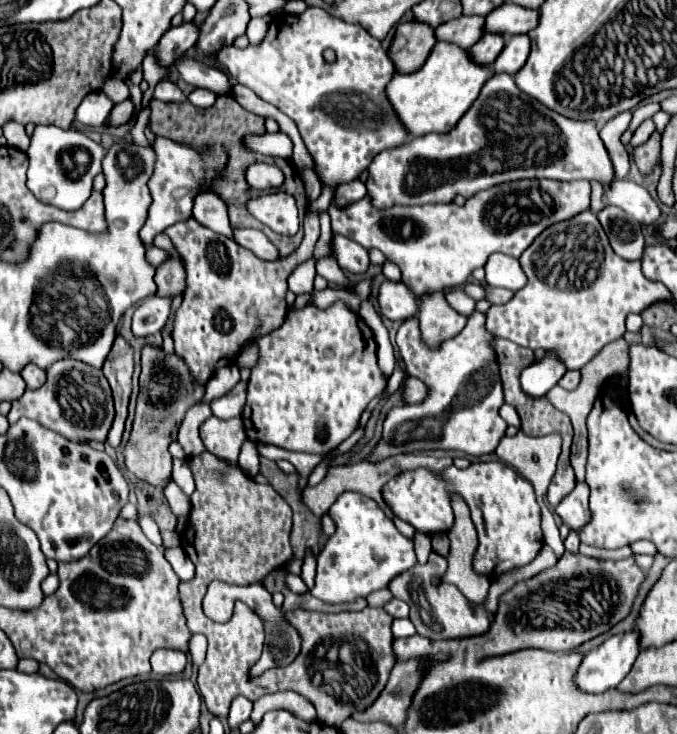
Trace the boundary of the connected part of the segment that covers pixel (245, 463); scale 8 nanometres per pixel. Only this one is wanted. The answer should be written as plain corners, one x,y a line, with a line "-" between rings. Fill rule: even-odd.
246,440
244,446
242,446
242,452
240,452
240,458
238,458
244,474
248,474
250,478
254,478
258,472
260,472
260,464
258,464
258,450
256,450
256,444

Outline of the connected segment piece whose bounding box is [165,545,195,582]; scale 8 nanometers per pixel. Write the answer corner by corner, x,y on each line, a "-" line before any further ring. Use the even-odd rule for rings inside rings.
180,545
176,548
167,549
165,551
165,558
172,564
172,570
176,572
176,576
180,576
180,582
188,582
194,576
195,566

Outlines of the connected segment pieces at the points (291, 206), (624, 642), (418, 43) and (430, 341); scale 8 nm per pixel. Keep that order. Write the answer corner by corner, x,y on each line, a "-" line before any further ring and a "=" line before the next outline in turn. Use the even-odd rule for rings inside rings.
286,192
264,194
256,200
250,200
248,210
254,218
264,222
278,234
294,236
299,230
300,220
296,201
=
636,632
610,636
582,658
574,674
576,688
588,694
602,694
616,688
630,672
638,652
640,646
=
404,22
396,28
388,56
398,74
412,74
426,62
434,44
434,28
422,22
=
444,292
422,296
418,320
424,344
428,344
428,348
440,348
440,340
450,340
466,324
466,318
446,304

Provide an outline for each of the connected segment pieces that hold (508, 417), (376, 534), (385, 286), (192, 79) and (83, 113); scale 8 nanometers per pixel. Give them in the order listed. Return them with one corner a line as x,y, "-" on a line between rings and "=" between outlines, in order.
504,404
502,408
500,408
500,416
502,416
502,420
506,422
506,424
510,424
510,426
520,426
520,418
518,418
518,414
516,414
516,410
512,408
512,406
508,406
508,404
=
342,492
330,508
330,518
336,524
336,532
318,554
316,586
312,588
312,596
318,600
328,604
354,602
374,590
388,588
390,580
414,566
412,542
364,494
=
384,280
378,290
378,306
380,314
388,320
406,320
416,314
416,296
402,284
=
178,60
176,68
180,70
180,76
196,88
206,88
218,96
232,92
228,74
212,64
206,64
202,60
=
90,92
84,96
82,104
76,110
74,122
80,122
84,126
102,126
112,110
114,102
108,100
102,92

